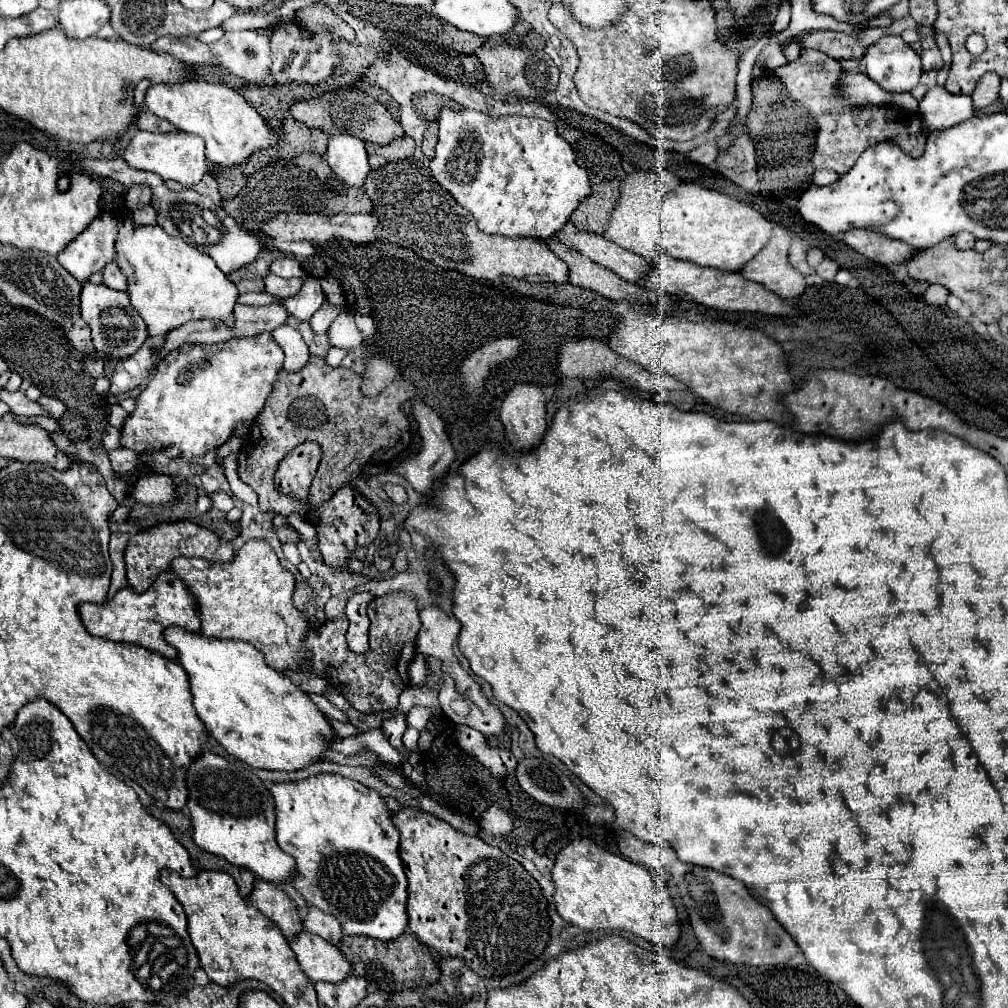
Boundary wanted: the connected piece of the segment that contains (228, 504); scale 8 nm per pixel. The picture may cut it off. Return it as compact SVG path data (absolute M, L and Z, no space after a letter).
M216 491L216 493L212 493L210 499L212 499L214 507L216 507L218 511L222 511L222 513L228 513L228 511L234 507L232 497L230 497L228 493L224 493L224 491Z

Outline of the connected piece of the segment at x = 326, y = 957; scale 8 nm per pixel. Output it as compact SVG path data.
M302 931L290 941L290 947L294 949L298 963L302 971L308 975L310 981L328 981L328 983L340 983L344 981L352 967L348 959L342 955L342 951L324 941L322 937Z

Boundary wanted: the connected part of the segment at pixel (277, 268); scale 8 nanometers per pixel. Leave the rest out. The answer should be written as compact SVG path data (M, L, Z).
M284 257L282 259L276 259L272 263L270 271L274 275L286 277L286 279L290 279L290 277L304 277L304 271L302 271L302 267L300 267L300 263L296 259L284 259Z

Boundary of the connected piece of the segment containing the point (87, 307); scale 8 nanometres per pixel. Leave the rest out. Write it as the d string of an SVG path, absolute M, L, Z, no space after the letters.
M90 281L84 283L80 293L80 315L92 329L92 341L96 351L106 351L108 357L126 359L134 355L146 341L146 323L130 305L128 295L122 291L114 291L106 285L94 285Z

